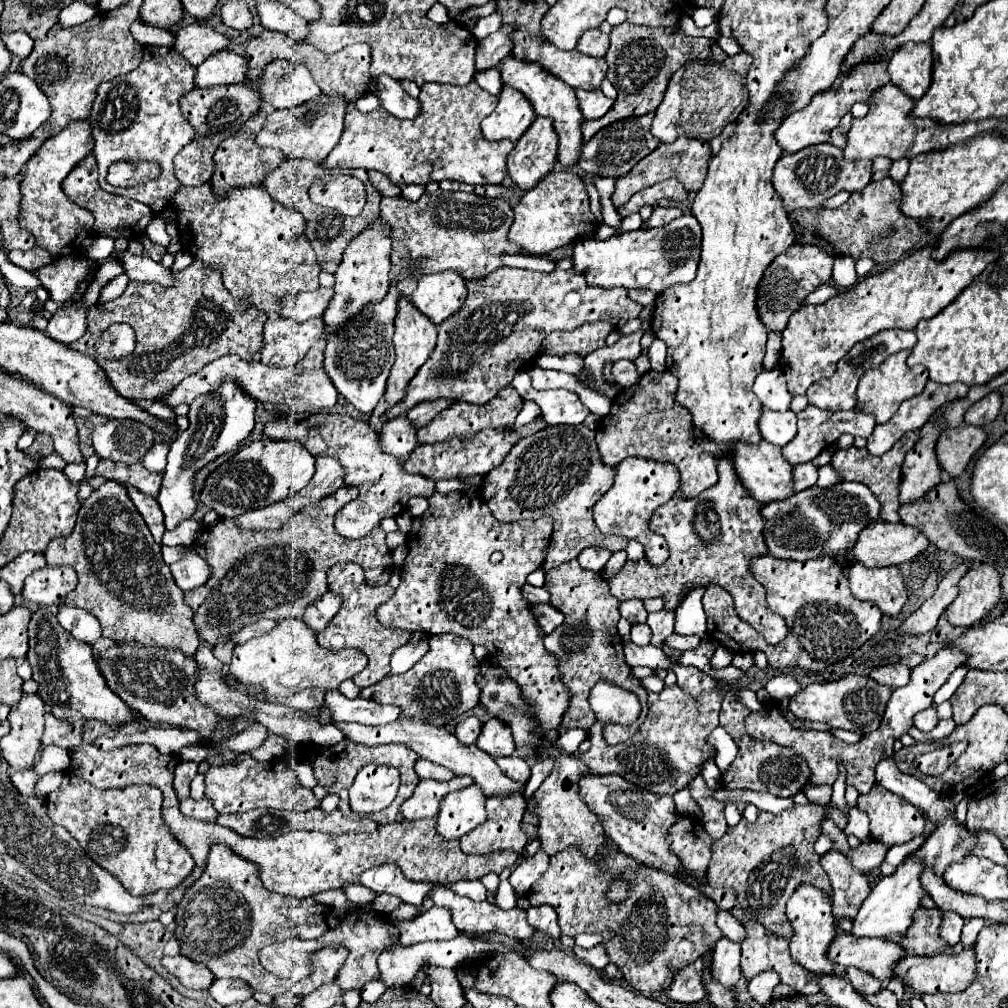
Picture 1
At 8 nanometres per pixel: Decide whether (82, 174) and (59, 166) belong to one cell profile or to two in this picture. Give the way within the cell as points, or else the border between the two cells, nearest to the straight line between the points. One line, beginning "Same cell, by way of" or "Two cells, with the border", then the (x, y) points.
Two cells, with the border (93, 153), (89, 153), (62, 182), (64, 194), (74, 204), (85, 208), (88, 212), (92, 212), (92, 216), (94, 216), (93, 228)

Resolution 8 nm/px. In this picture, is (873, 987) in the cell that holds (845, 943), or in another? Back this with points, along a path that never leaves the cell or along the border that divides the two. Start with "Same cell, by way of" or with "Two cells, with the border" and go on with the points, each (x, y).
Two cells, with the border (844, 973), (848, 968), (851, 967), (859, 968), (860, 970), (868, 972), (868, 974), (871, 974), (872, 976), (879, 978), (881, 981)

